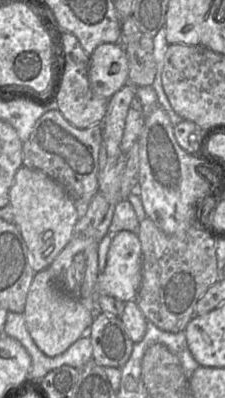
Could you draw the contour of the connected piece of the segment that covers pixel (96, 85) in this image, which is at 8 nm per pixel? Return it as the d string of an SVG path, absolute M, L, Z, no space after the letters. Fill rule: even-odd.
M104 43L90 54L88 78L92 91L108 100L128 81L126 52L118 43Z

